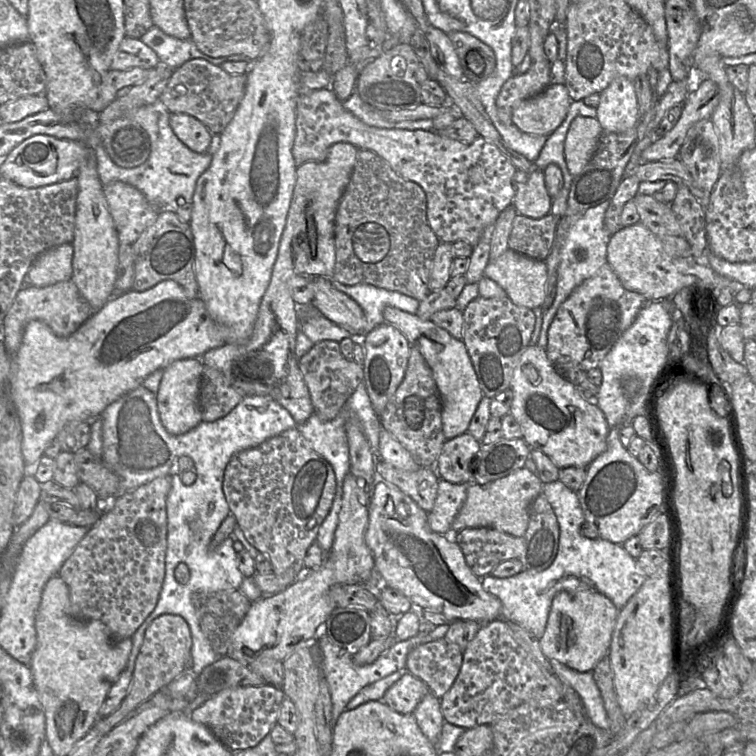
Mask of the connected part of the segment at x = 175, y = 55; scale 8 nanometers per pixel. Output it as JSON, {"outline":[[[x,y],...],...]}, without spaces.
{"outline":[[[155,25],[140,37],[158,56],[160,64],[172,69],[178,68],[188,60],[200,58],[220,66],[225,61],[248,61],[249,67],[254,60],[249,60],[242,54],[232,54],[223,57],[211,57],[203,54],[191,38],[178,39],[165,34]]]}

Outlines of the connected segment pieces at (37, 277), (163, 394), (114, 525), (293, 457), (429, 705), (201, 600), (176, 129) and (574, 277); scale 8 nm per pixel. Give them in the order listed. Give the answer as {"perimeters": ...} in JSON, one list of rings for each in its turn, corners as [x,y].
{"perimeters":[[[[64,243],[45,250],[32,263],[24,280],[36,287],[50,286],[71,280],[73,276],[72,243]]],[[[199,358],[176,360],[163,369],[156,399],[161,422],[172,435],[182,435],[202,422],[198,403],[202,372],[203,364]]],[[[162,476],[153,479],[149,483],[141,485],[131,491],[128,491],[114,501],[113,507],[102,514],[101,519],[96,525],[90,527],[85,537],[75,548],[72,555],[63,563],[58,575],[64,580],[69,589],[70,596],[70,615],[80,620],[99,620],[104,623],[115,641],[132,638],[133,634],[144,622],[144,620],[154,610],[159,594],[162,588],[165,575],[165,554],[166,554],[166,535],[167,535],[167,517],[166,500],[171,489],[171,476]]],[[[288,429],[260,445],[236,453],[228,462],[223,479],[223,492],[247,541],[265,554],[273,573],[292,584],[303,575],[304,559],[318,530],[328,515],[336,493],[335,474],[330,464],[316,453],[296,429]]],[[[429,691],[417,705],[413,716],[422,733],[436,745],[444,723],[440,699]]],[[[239,590],[194,592],[191,600],[200,628],[218,657],[227,656],[231,638],[244,619],[252,601]]],[[[170,113],[170,126],[178,139],[196,153],[213,149],[213,135],[195,117],[184,113]]],[[[607,200],[596,207],[588,209],[569,230],[560,251],[556,295],[554,298],[556,302],[553,308],[558,309],[577,286],[592,278],[607,263],[607,247],[612,235],[605,228],[604,218],[610,201]]]]}

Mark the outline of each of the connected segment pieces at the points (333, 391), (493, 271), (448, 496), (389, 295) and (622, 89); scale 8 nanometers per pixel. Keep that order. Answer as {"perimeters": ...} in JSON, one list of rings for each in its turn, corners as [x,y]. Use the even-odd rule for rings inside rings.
{"perimeters":[[[[332,340],[321,341],[313,345],[298,360],[298,367],[308,388],[314,414],[321,421],[334,419],[363,381],[363,365],[345,359],[341,354],[339,343]]],[[[508,249],[496,260],[489,261],[484,270],[484,276],[495,281],[507,294],[507,297],[517,306],[531,310],[541,307],[546,298],[548,270],[544,261],[535,260]]],[[[438,478],[437,497],[432,510],[427,513],[427,523],[433,532],[455,538],[457,533],[451,532],[452,524],[466,501],[467,489],[471,484],[477,483],[471,480],[453,484]]],[[[337,281],[331,283],[337,291],[349,296],[362,308],[367,322],[365,333],[385,322],[383,311],[386,307],[391,306],[409,314],[416,314],[420,303],[397,291],[377,288],[370,284],[347,286]]],[[[626,77],[613,80],[601,93],[596,119],[604,131],[624,132],[639,120],[634,81]]]]}

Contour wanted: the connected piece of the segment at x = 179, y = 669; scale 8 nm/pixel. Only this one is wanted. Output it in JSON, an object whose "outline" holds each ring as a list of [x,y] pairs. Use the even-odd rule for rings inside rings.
{"outline":[[[164,614],[153,620],[145,631],[132,673],[132,683],[125,699],[113,713],[107,717],[99,717],[93,726],[103,736],[107,735],[113,728],[128,718],[143,702],[179,677],[187,668],[191,645],[189,626],[181,616]]]}

